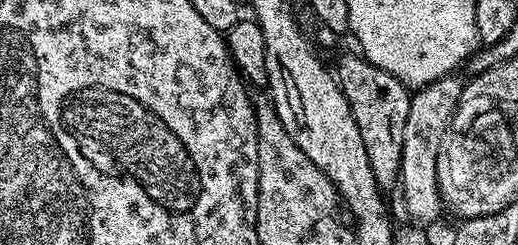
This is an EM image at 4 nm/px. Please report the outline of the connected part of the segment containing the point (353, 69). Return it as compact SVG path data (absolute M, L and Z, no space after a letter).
M346 53L339 59L336 76L348 99L352 119L356 119L356 127L360 127L360 139L364 139L364 151L368 151L372 175L376 175L379 190L387 191L399 184L404 127L407 126L412 93L404 82L396 79L396 75L388 75L388 71L354 53Z

